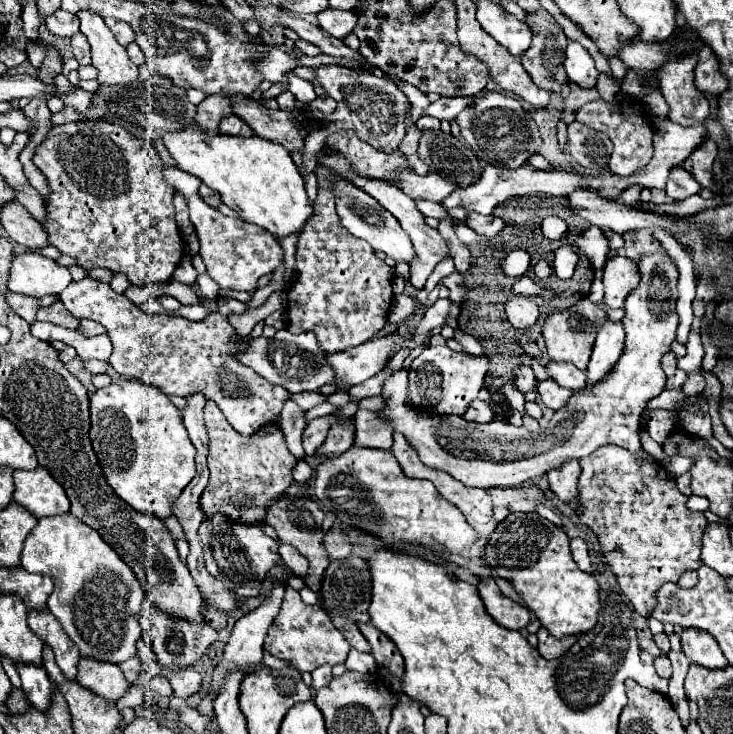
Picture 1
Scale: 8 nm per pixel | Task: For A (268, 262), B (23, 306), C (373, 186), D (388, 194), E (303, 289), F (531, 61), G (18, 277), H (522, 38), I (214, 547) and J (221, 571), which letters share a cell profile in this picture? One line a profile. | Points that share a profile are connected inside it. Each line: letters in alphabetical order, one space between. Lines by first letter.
A
B
C D
E
F
G
H
I J

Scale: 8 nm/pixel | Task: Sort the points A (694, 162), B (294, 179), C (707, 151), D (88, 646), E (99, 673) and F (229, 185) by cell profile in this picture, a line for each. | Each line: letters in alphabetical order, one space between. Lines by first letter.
A C
B F
D
E

